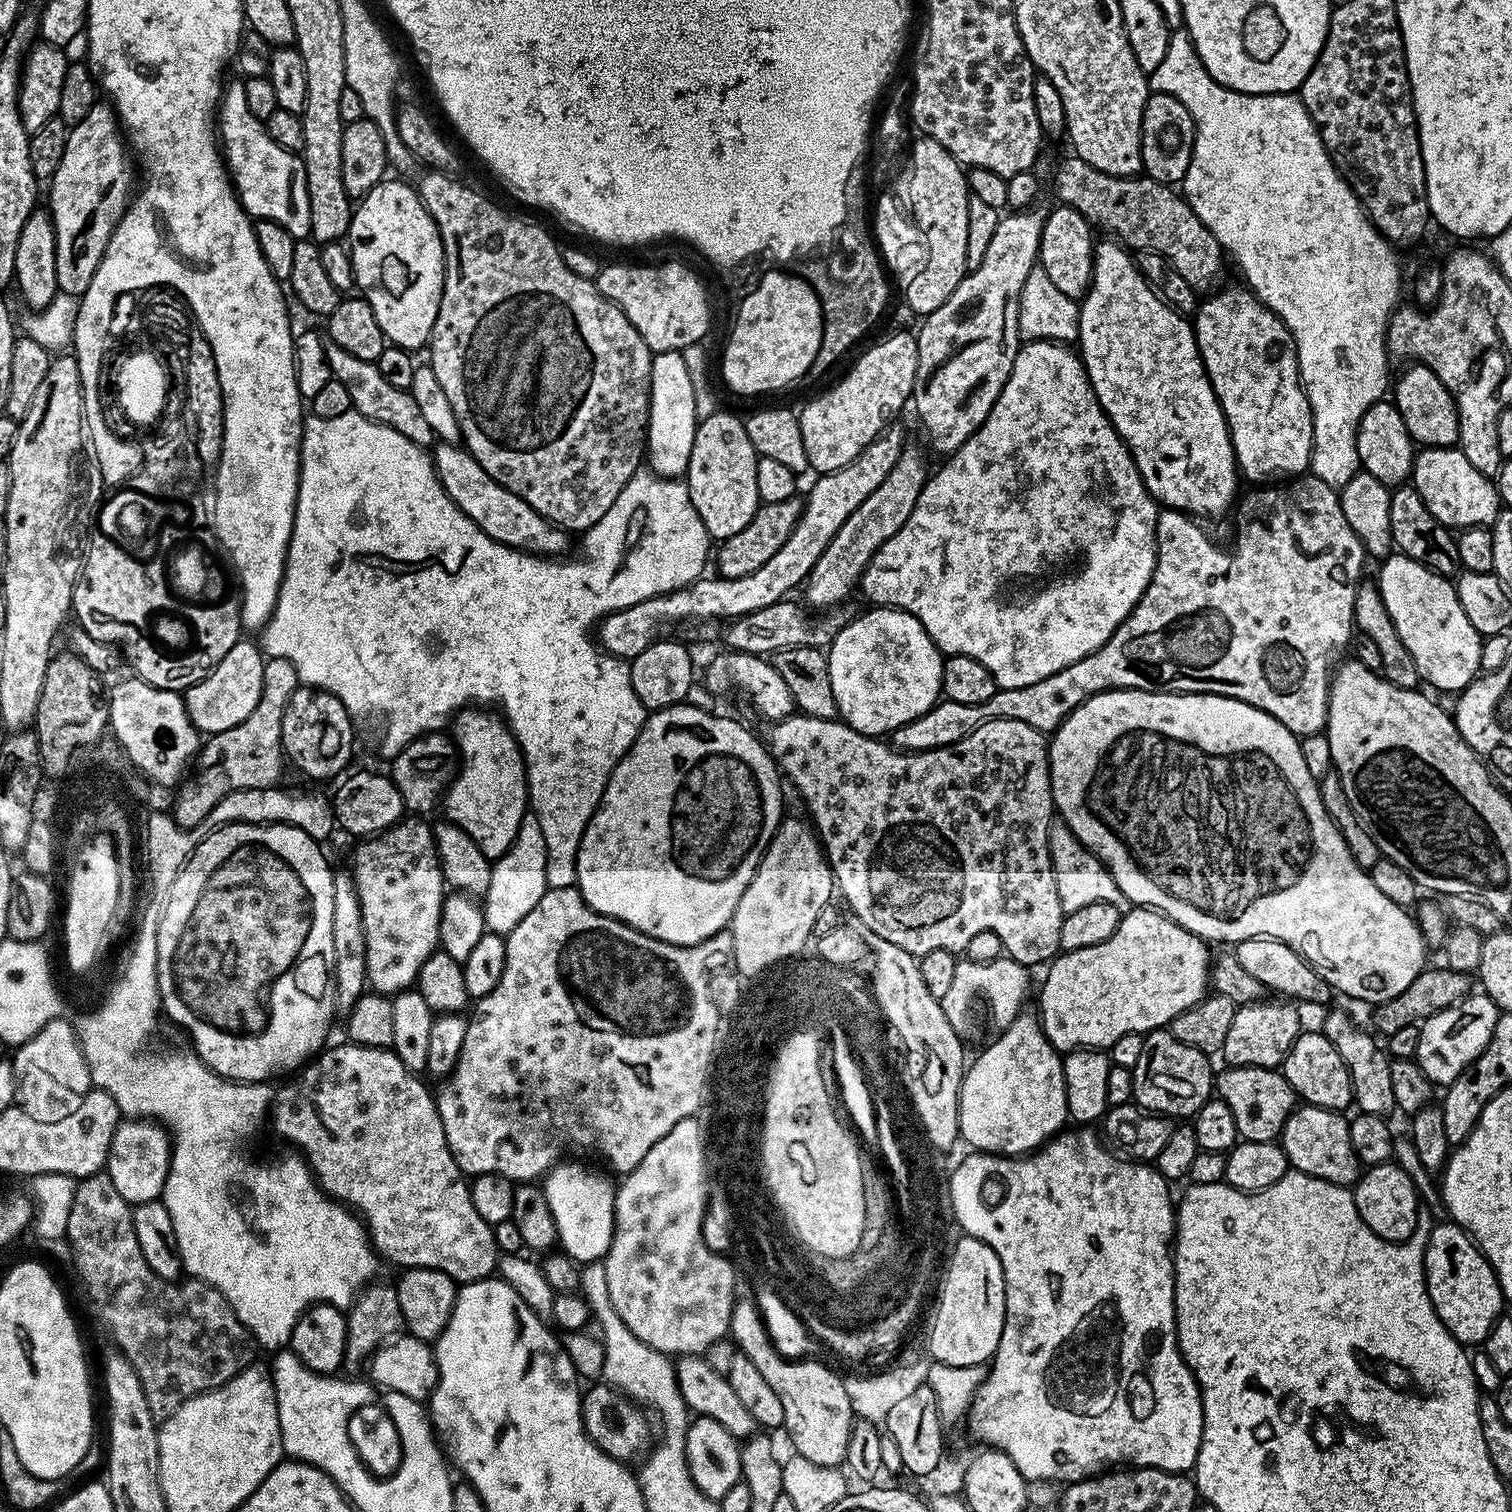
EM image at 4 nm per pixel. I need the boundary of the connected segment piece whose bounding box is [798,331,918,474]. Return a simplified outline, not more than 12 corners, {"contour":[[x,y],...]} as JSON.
{"contour":[[910,331],[799,409],[809,469],[858,458],[909,403]]}

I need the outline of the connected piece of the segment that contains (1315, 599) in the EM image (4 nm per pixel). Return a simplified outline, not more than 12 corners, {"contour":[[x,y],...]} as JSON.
{"contour":[[1301,475],[1235,505],[1236,545],[1156,517],[1109,640],[890,733],[1051,734],[1100,692],[1205,692],[1297,738],[1328,722],[1364,544]]}

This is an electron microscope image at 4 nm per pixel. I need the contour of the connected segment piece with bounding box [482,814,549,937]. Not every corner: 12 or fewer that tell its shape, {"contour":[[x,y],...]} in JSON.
{"contour":[[535,815],[492,866],[487,931],[508,933],[538,906],[546,838]]}

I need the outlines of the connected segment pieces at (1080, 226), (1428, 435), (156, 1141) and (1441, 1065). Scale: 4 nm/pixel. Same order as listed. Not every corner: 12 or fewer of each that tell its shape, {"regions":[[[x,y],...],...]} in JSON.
{"regions":[[[1068,204],[1044,217],[1039,267],[1079,301],[1092,283],[1094,229]],[[1425,364],[1395,377],[1394,403],[1417,445],[1460,439],[1450,390]],[[121,1121],[106,1171],[133,1206],[163,1195],[171,1137]],[[1469,994],[1423,1021],[1414,1059],[1436,1086],[1486,1050],[1501,1014]]]}

